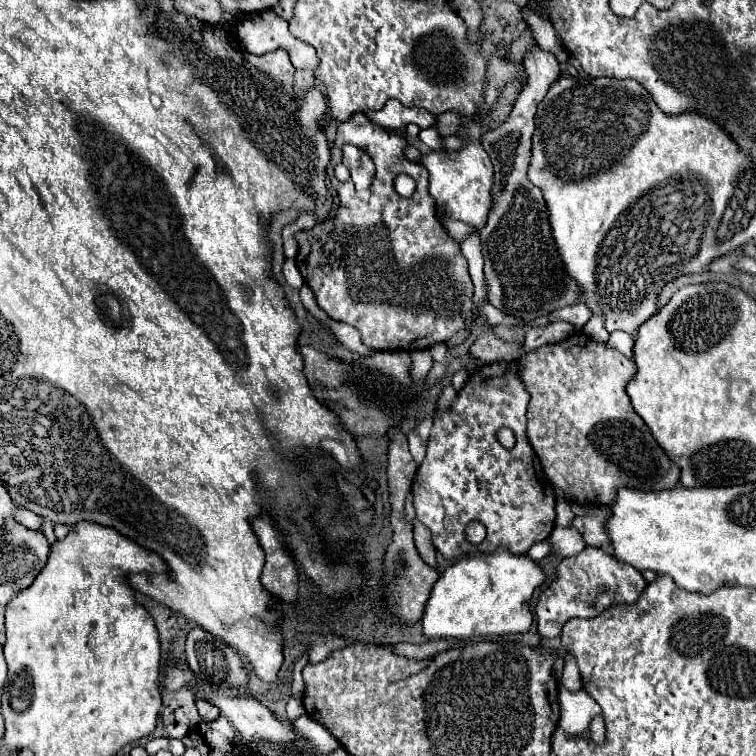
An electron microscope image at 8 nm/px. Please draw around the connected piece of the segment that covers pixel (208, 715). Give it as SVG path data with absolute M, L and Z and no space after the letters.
M196 699L196 705L198 705L200 717L202 717L204 721L214 721L214 719L218 719L220 711L218 711L218 707L214 707L212 703L208 703L208 701L204 701L204 699Z

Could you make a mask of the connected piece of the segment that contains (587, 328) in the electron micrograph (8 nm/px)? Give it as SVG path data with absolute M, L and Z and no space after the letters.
M596 315L596 317L592 317L586 325L584 325L584 333L586 335L590 335L594 341L608 341L608 331L606 331L606 327L604 327L604 317L600 315Z

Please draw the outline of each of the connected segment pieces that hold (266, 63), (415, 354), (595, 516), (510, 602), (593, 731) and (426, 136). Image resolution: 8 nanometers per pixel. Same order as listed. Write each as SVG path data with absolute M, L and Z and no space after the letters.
M276 49L268 55L250 55L244 51L244 57L250 65L254 65L256 69L268 73L272 79L278 81L278 85L282 85L282 89L292 93L292 85L294 85L294 67L288 59L288 53L284 49Z
M428 349L412 351L412 359L414 359L414 363L412 363L412 377L416 381L420 381L420 379L424 379L428 375L428 371L432 367L432 355L430 355Z
M594 507L588 511L588 515L576 517L572 525L584 535L586 545L602 547L610 541L608 531L606 531L606 517L608 515L610 515L608 507Z
M498 547L492 553L464 557L450 565L436 581L426 603L422 629L426 637L474 637L524 633L532 625L530 599L536 587L546 581L542 567L528 555L514 555Z
M596 715L590 721L590 739L594 743L604 743L604 719L602 719L602 715Z
M436 127L422 129L422 131L420 131L420 139L422 139L430 149L434 149L434 151L438 151L440 145L442 145L442 137L440 137L440 133L436 131Z

